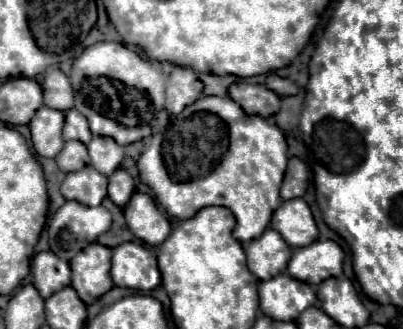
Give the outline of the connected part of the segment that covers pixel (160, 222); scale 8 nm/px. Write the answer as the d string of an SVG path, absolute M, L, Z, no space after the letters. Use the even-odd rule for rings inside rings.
M135 192L129 200L129 204L123 208L123 212L125 212L129 230L139 240L143 240L151 246L161 244L171 232L169 220L161 214L161 210L153 202L153 198L147 194Z

